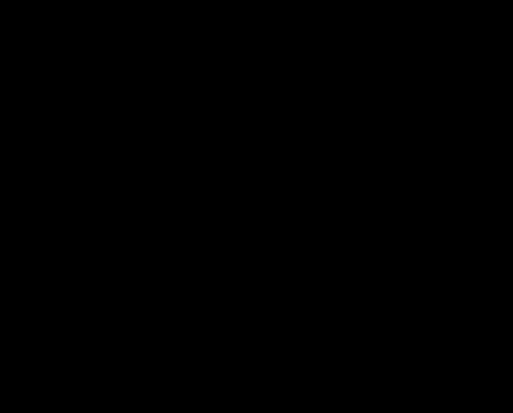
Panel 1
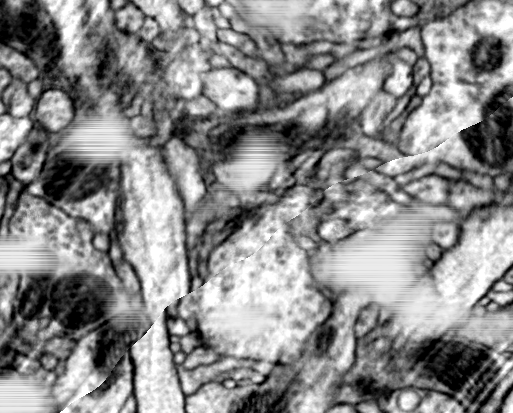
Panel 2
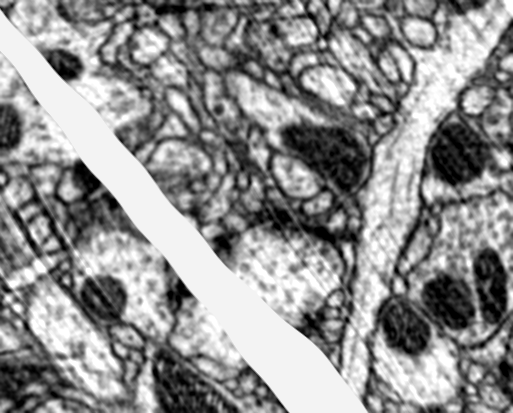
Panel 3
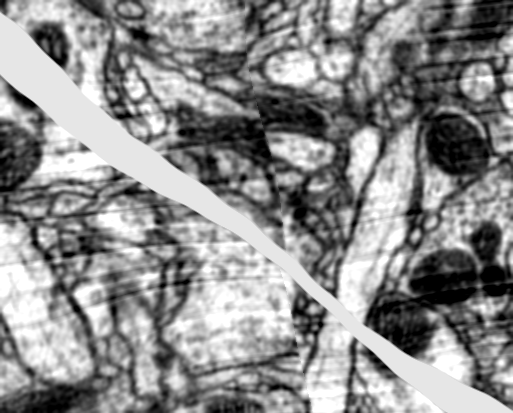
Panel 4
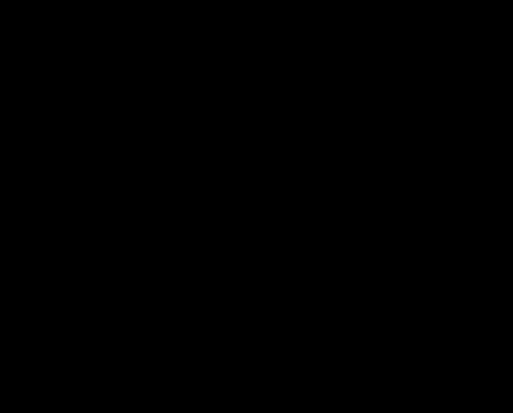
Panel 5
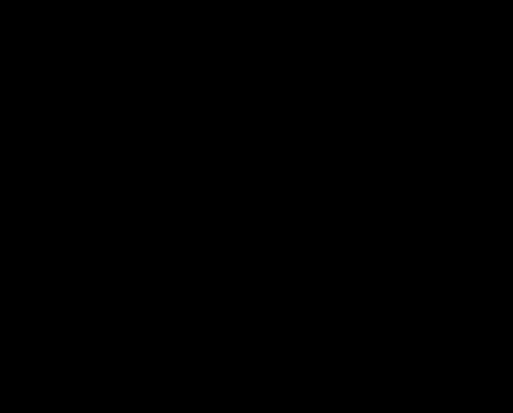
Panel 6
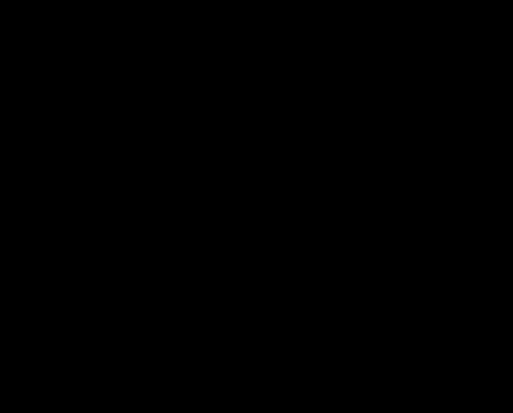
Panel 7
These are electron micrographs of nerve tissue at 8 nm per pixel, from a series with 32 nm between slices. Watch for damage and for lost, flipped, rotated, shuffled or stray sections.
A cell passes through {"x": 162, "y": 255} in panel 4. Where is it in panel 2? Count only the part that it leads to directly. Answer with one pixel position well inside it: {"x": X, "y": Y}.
{"x": 334, "y": 230}

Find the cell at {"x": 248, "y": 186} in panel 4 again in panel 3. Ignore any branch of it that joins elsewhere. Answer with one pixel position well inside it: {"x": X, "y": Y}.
{"x": 258, "y": 154}

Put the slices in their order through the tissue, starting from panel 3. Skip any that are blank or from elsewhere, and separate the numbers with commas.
3, 2, 4

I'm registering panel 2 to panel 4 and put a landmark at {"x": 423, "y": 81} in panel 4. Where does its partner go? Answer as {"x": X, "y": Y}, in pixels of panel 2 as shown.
{"x": 108, "y": 105}

